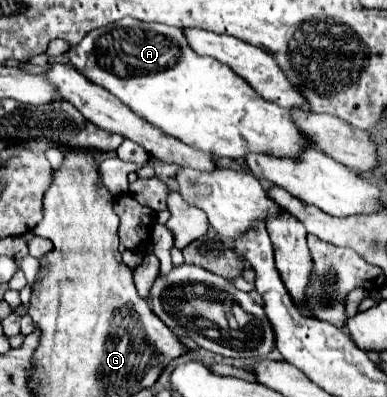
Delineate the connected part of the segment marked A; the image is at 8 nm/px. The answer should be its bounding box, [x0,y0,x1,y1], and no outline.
[67,18,311,160]

